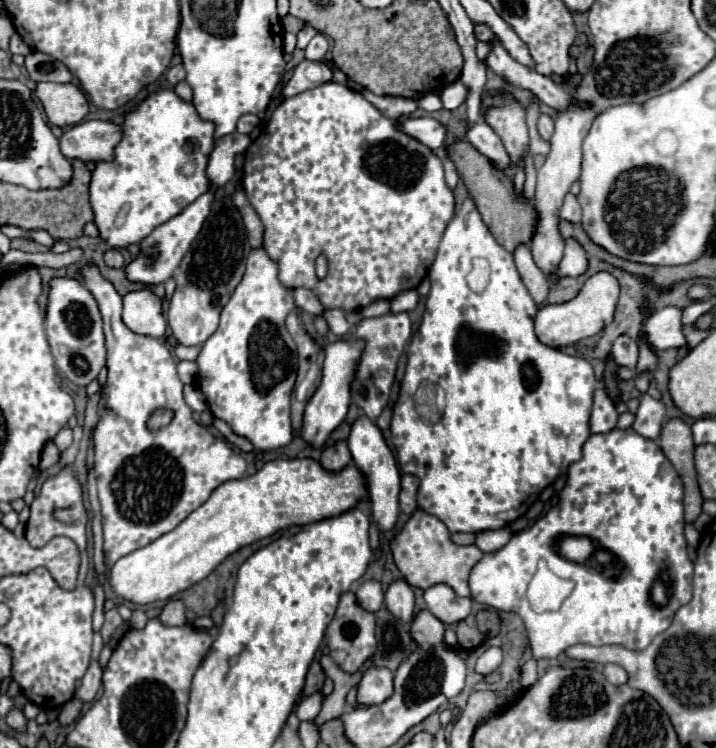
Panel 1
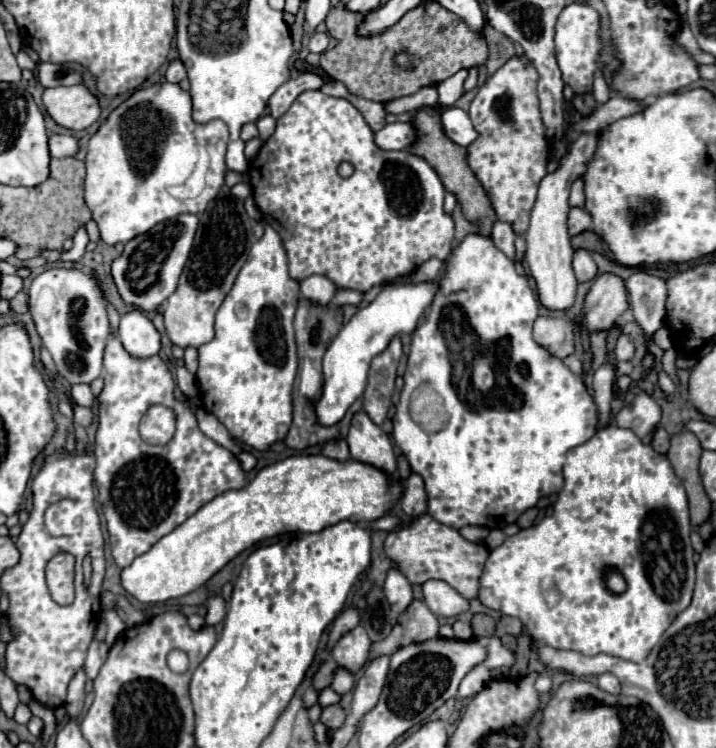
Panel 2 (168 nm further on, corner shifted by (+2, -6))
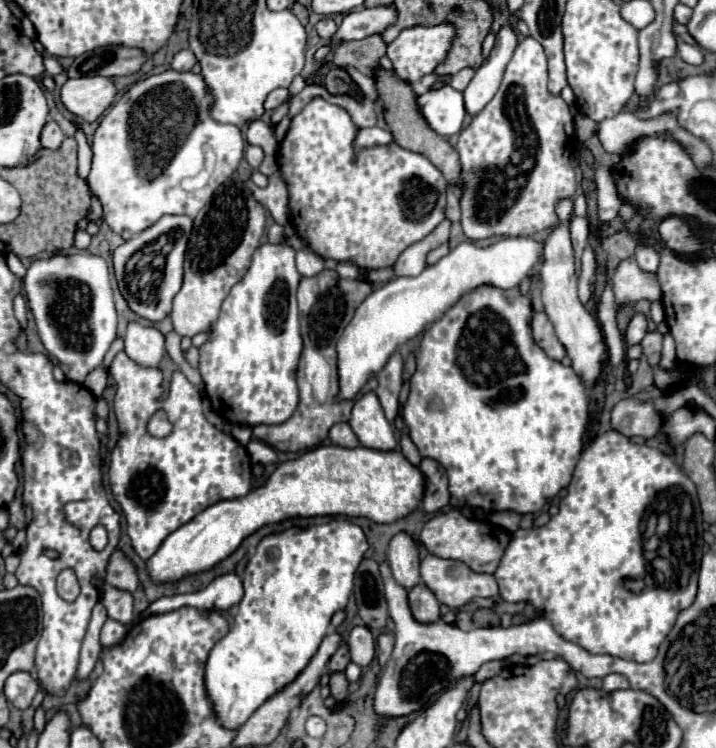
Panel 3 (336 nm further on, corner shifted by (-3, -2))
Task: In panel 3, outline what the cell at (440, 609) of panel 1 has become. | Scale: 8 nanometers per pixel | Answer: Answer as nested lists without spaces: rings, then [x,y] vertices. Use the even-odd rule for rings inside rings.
[[[428,554],[422,560],[420,574],[438,602],[450,608],[460,608],[472,598],[498,596],[494,574],[476,574],[464,562],[436,558],[436,554]]]

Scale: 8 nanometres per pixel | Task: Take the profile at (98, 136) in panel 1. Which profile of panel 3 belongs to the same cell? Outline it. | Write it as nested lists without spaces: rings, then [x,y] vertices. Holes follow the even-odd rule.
[[[48,120],[46,126],[44,126],[44,130],[42,130],[42,134],[40,134],[42,148],[54,150],[54,148],[58,148],[62,144],[62,140],[64,140],[64,134],[62,134],[60,126],[54,120]]]

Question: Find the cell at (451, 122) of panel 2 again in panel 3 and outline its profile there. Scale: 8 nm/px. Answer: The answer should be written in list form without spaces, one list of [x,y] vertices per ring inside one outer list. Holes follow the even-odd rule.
[[[450,84],[426,90],[416,98],[416,104],[420,108],[420,114],[436,134],[450,136],[462,130],[466,116],[462,92],[454,90]]]

